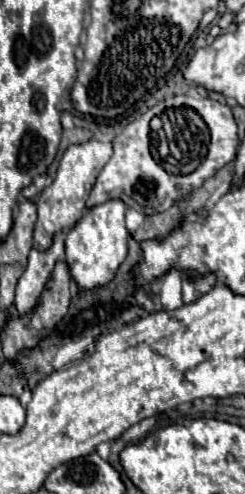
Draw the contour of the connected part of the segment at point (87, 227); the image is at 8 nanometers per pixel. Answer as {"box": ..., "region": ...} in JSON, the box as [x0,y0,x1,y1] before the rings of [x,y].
{"box":[66,199,128,289],"region":[[[110,199],[102,205],[88,209],[82,219],[66,233],[66,263],[70,265],[72,279],[80,289],[92,289],[112,281],[116,269],[126,259],[128,229],[126,229],[126,203]]]}

